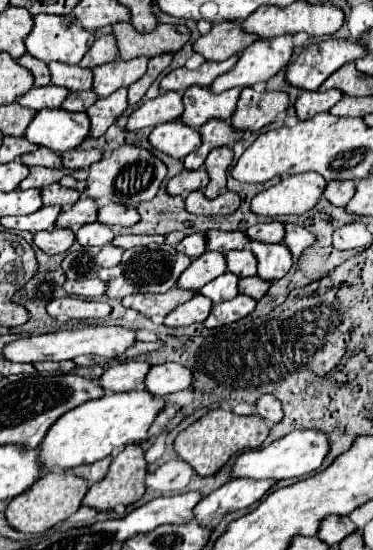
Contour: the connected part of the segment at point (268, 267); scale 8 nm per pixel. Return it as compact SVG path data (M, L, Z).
M251 242L249 250L257 258L257 276L263 280L279 280L283 278L291 264L291 252L283 248L283 244L263 244L263 242Z

